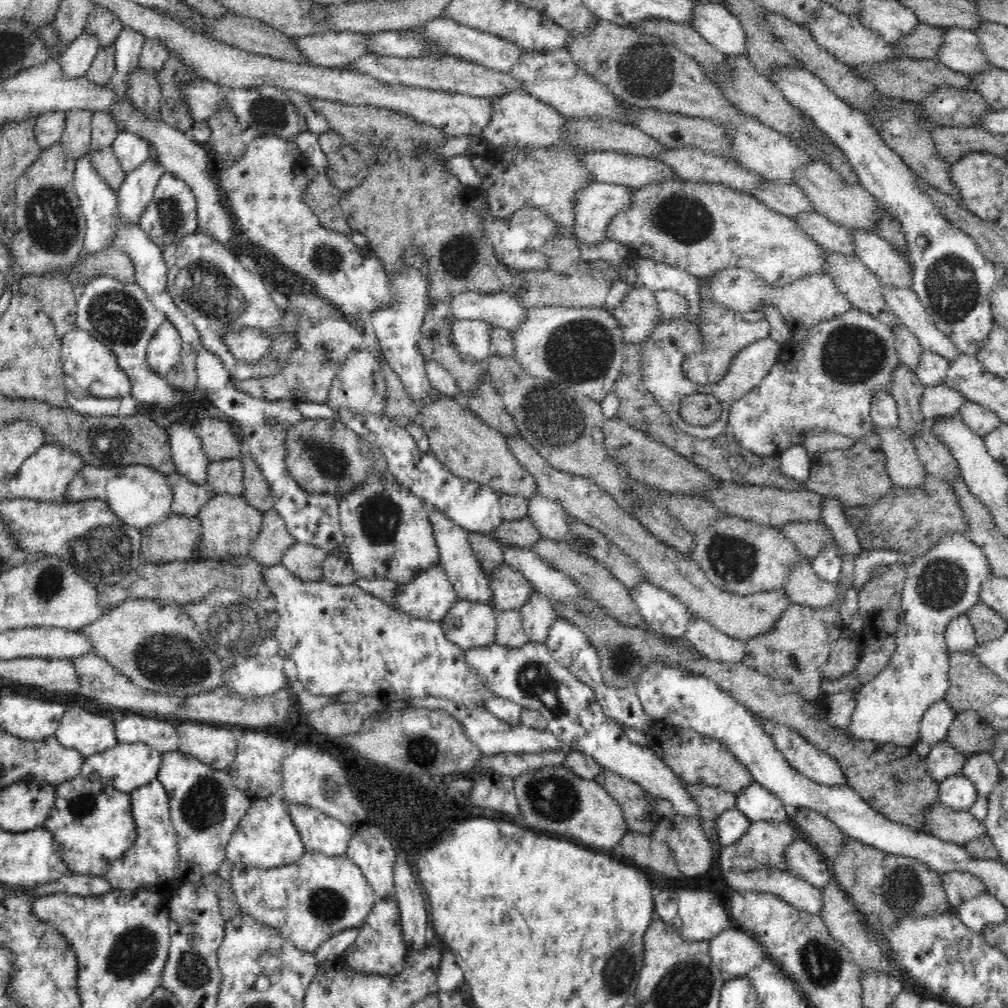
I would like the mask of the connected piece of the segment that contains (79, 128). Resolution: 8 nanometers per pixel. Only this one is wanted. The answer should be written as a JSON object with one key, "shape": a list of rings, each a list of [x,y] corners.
{"shape":[[[72,109],[66,112],[66,124],[61,143],[74,158],[90,153],[91,150],[91,120],[93,111]]]}

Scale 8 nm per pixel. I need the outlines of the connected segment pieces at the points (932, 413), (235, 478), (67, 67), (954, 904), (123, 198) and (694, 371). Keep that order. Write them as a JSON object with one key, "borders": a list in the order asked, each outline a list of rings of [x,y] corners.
{"borders":[[[[944,383],[938,386],[924,388],[922,400],[920,400],[920,411],[927,422],[940,416],[956,415],[967,400],[955,388],[950,388]]],[[[238,457],[209,461],[207,480],[207,484],[214,491],[214,494],[243,494],[245,488],[242,461]]],[[[84,31],[69,44],[64,54],[61,54],[58,62],[62,71],[72,78],[86,75],[99,48],[100,41],[88,31]]],[[[944,872],[939,874],[953,913],[958,914],[960,906],[966,901],[987,892],[983,880],[971,872]]],[[[150,157],[130,171],[117,190],[119,217],[126,225],[138,223],[152,200],[156,185],[165,173],[162,163]]],[[[701,306],[703,326],[700,332],[704,338],[703,350],[689,357],[683,365],[686,379],[696,384],[717,383],[728,374],[728,366],[736,354],[758,340],[769,338],[772,324],[768,320],[732,320],[732,310],[722,306]]]]}

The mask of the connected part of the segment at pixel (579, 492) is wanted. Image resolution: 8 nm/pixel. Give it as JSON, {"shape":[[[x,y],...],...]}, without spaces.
{"shape":[[[507,436],[506,442],[511,453],[536,480],[537,492],[540,495],[557,500],[573,518],[597,528],[638,564],[645,580],[677,596],[677,599],[686,605],[693,616],[705,620],[724,634],[742,641],[762,636],[776,626],[777,620],[780,620],[782,613],[792,603],[784,588],[746,596],[722,591],[721,588],[712,584],[690,555],[678,552],[652,536],[638,519],[620,508],[607,492],[589,478],[566,474],[552,468],[527,440],[519,436]]]}

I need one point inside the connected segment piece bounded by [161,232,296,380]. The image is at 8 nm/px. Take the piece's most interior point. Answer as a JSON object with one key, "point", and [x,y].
{"point":[211,287]}

